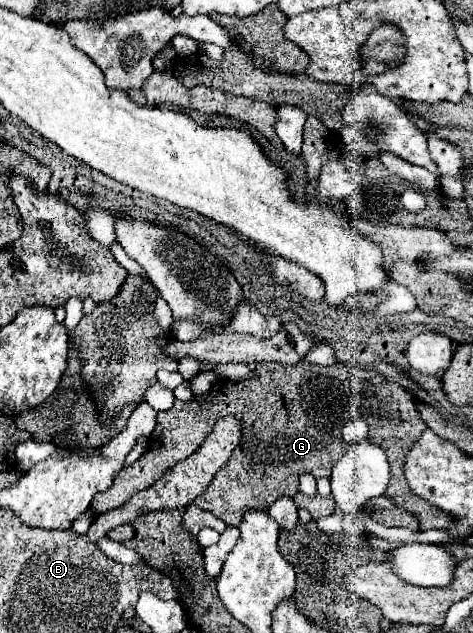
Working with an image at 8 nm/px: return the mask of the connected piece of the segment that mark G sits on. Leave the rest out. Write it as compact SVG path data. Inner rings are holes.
M260 362L254 370L258 372L258 378L218 378L206 394L194 396L190 402L174 402L170 410L160 412L158 426L148 438L148 452L132 466L124 466L112 486L94 496L90 510L102 514L126 504L136 492L152 486L164 470L172 468L172 462L180 462L190 456L182 454L180 446L196 450L196 446L202 446L204 438L210 434L216 420L236 416L244 422L242 440L232 452L228 464L216 472L208 490L196 498L194 504L214 512L228 526L240 526L246 510L268 510L280 496L294 498L298 492L298 478L302 474L312 474L316 480L330 478L332 466L350 446L342 436L344 422L364 420L370 428L368 440L384 448L390 462L386 496L410 512L420 522L422 530L448 528L454 524L454 516L412 494L404 478L402 466L406 454L428 426L418 414L418 404L400 384L384 380L376 370L364 366L354 368L340 362L332 366L316 366L310 362L294 366Z

